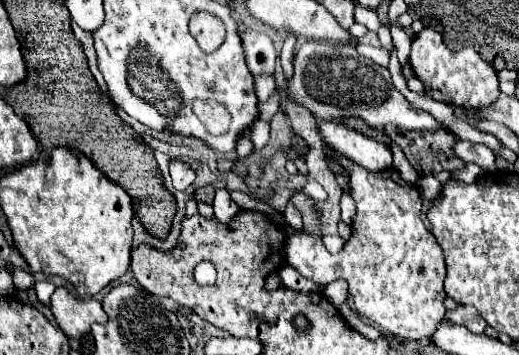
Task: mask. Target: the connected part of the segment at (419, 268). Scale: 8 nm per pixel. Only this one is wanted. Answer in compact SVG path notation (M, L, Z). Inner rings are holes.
M335 157L349 171L351 197L357 205L353 231L345 247L333 255L324 247L322 237L295 233L287 237L287 261L317 285L337 279L349 283L359 317L381 325L381 329L403 339L427 339L435 323L445 317L445 261L443 253L421 217L421 197L415 185L403 181L395 169L371 172Z

